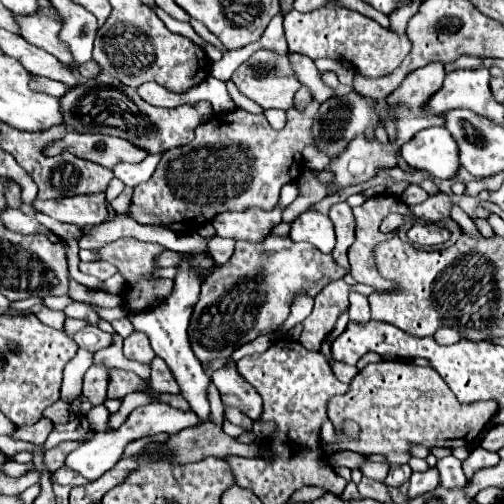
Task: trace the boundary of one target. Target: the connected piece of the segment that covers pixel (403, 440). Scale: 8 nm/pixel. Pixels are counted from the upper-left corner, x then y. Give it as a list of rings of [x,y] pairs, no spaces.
[[[382,360],[378,363],[371,363],[360,370],[350,390],[342,396],[332,396],[328,400],[328,418],[332,420],[334,428],[340,432],[342,420],[350,418],[358,422],[360,426],[360,438],[350,440],[346,436],[340,436],[340,450],[354,450],[360,454],[384,454],[388,458],[390,466],[401,466],[410,459],[408,448],[412,444],[424,444],[428,448],[434,446],[470,446],[478,432],[484,430],[484,426],[490,422],[490,418],[496,414],[496,402],[474,402],[474,404],[460,404],[454,392],[450,392],[448,384],[436,374],[436,370],[430,370],[428,366],[416,366],[413,362],[402,360]]]

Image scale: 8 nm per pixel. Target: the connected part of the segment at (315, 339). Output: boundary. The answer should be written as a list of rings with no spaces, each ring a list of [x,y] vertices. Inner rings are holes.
[[[343,279],[326,284],[314,298],[312,314],[302,322],[304,330],[300,334],[300,344],[308,350],[320,350],[326,334],[334,328],[334,322],[342,310],[349,308],[348,284]]]

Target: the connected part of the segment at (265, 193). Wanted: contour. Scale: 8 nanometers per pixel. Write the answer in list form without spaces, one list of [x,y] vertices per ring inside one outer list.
[[[240,108],[228,114],[216,114],[210,122],[196,128],[196,138],[190,144],[172,148],[162,156],[152,178],[146,180],[142,186],[136,186],[128,214],[140,224],[160,224],[174,232],[186,234],[190,232],[190,228],[210,222],[220,212],[232,212],[232,210],[244,212],[248,208],[272,210],[278,204],[280,188],[286,182],[298,178],[298,166],[302,164],[302,150],[306,148],[306,144],[312,144],[310,126],[312,118],[298,114],[292,108],[288,110],[288,122],[282,130],[274,130],[264,118],[264,114],[248,114],[246,110]]]

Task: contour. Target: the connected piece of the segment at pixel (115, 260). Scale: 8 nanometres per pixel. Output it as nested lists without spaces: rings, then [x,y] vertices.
[[[118,238],[114,242],[108,242],[104,246],[98,248],[98,256],[110,264],[114,264],[120,274],[124,276],[126,280],[126,290],[124,290],[124,304],[126,304],[126,310],[130,314],[136,314],[136,312],[146,312],[154,306],[158,306],[158,302],[164,302],[172,288],[174,288],[174,282],[168,280],[168,278],[150,278],[158,266],[156,266],[156,258],[164,252],[166,248],[164,246],[158,246],[158,244],[150,244],[150,242],[140,242],[136,238]]]

